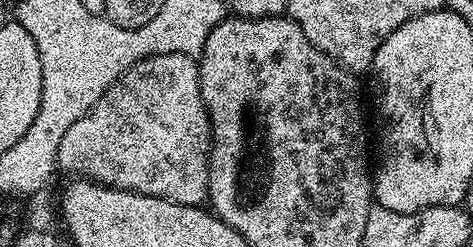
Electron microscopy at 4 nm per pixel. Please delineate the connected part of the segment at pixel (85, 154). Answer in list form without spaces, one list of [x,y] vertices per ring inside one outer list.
[[[162,53],[161,55],[151,55],[142,61],[138,61],[74,125],[70,125],[61,144],[58,145],[58,151],[55,162],[59,170],[69,171],[69,176],[79,177],[89,180],[93,183],[99,183],[102,187],[113,187],[116,191],[133,191],[139,195],[149,195],[165,199],[171,203],[181,203],[187,207],[199,207],[208,198],[208,148],[212,142],[212,125],[208,122],[208,110],[204,107],[204,102],[200,96],[200,65],[193,56],[183,55],[182,53]]]

